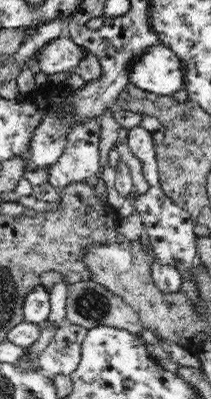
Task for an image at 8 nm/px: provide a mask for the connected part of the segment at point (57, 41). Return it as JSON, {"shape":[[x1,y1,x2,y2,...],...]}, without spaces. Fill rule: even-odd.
{"shape":[[68,34,51,39,35,55,38,59,37,73,42,78,53,73,69,72,80,64,86,54,86,50,76,45]]}

